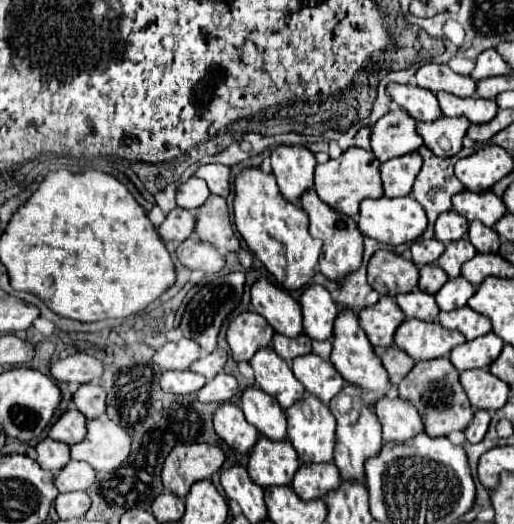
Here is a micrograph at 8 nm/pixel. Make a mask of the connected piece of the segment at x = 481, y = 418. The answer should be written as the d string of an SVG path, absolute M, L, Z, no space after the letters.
M476 409L476 411L474 411L474 419L468 423L468 429L464 429L466 439L468 439L470 443L482 441L484 433L486 433L486 429L488 429L488 423L490 423L490 413Z

